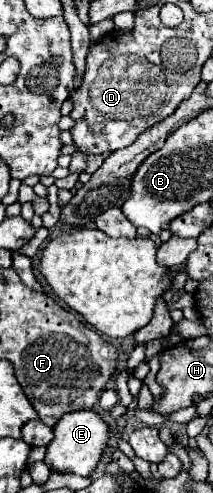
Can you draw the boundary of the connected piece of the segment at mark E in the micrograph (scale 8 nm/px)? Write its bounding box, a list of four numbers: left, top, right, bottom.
[43,411,109,477]

